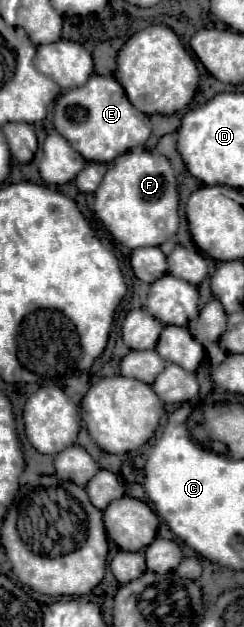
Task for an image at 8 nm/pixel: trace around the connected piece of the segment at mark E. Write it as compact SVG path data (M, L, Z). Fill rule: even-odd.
M90 75L88 83L64 91L54 105L54 127L66 141L86 159L96 163L110 163L120 153L140 147L150 137L146 115L132 107L122 91L122 85L112 77Z

